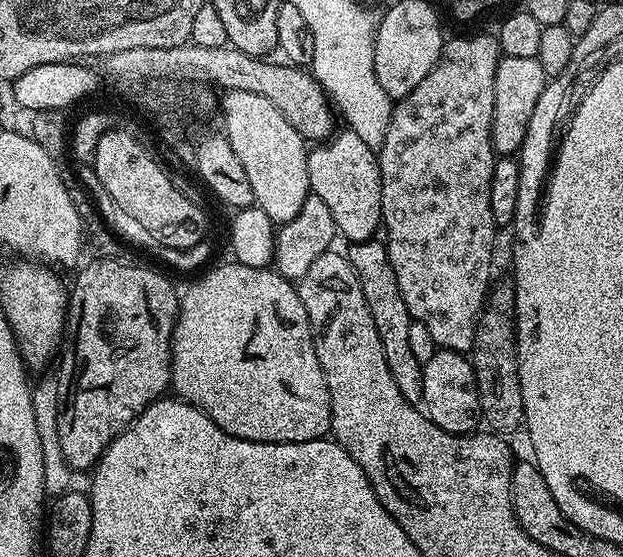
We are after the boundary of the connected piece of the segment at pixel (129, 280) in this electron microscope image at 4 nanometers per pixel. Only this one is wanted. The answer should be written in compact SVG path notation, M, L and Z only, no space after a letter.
M94 258L76 272L73 287L71 283L67 295L65 334L59 348L59 443L73 473L88 472L96 467L107 445L127 430L143 409L170 390L173 378L172 341L173 327L177 324L178 292L173 292L167 276L149 267L136 267L120 259Z

